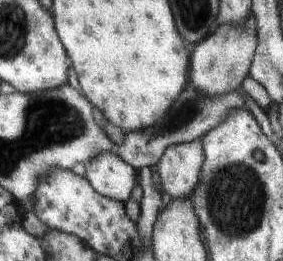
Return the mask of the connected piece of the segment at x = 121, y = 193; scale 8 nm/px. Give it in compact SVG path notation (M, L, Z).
M105 152L85 167L85 178L106 198L127 203L132 191L136 189L135 170L115 154Z

